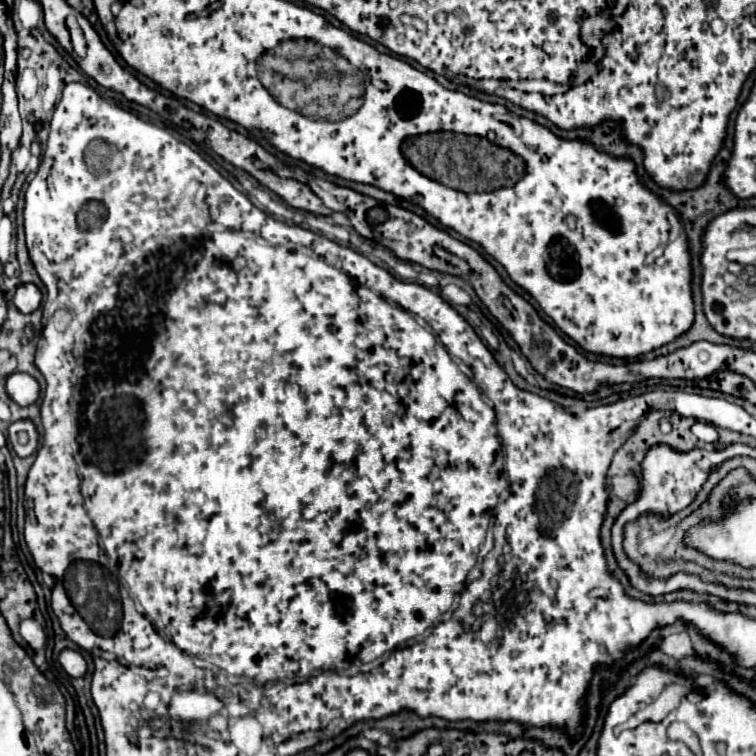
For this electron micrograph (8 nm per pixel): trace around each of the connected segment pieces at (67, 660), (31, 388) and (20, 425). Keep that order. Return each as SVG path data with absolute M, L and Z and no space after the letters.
M62 650L60 652L60 664L62 668L72 676L72 678L80 678L86 674L86 660L80 652L76 650Z
M14 372L6 379L6 392L8 396L18 405L25 407L38 400L40 394L40 384L36 378L24 372Z
M29 419L12 422L8 428L8 442L18 456L30 456L38 450L38 432Z

